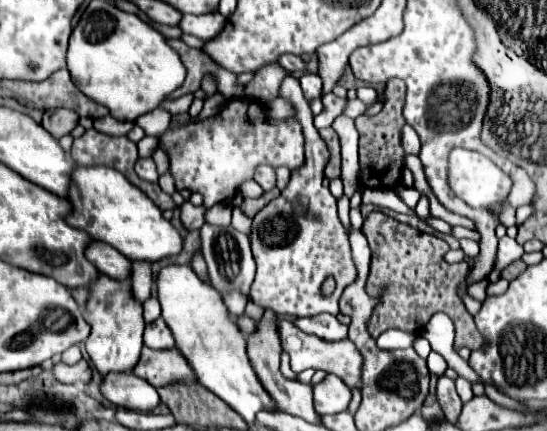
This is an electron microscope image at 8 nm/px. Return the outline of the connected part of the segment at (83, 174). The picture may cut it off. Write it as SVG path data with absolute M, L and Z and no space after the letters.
M78 167L72 175L70 201L74 211L66 221L86 231L94 241L104 241L118 249L130 261L156 263L164 257L182 253L184 241L176 227L162 217L162 211L122 173L106 167Z

